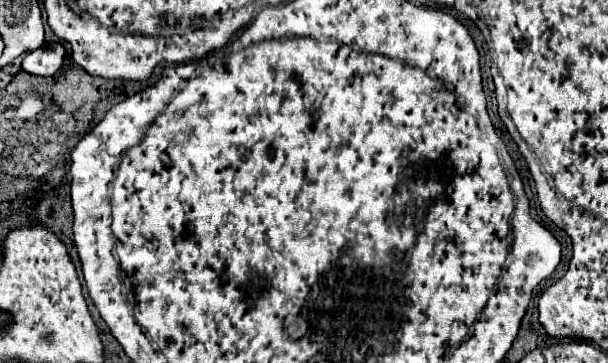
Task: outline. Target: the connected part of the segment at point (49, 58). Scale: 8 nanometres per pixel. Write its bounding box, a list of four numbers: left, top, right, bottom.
[22,44,66,76]

